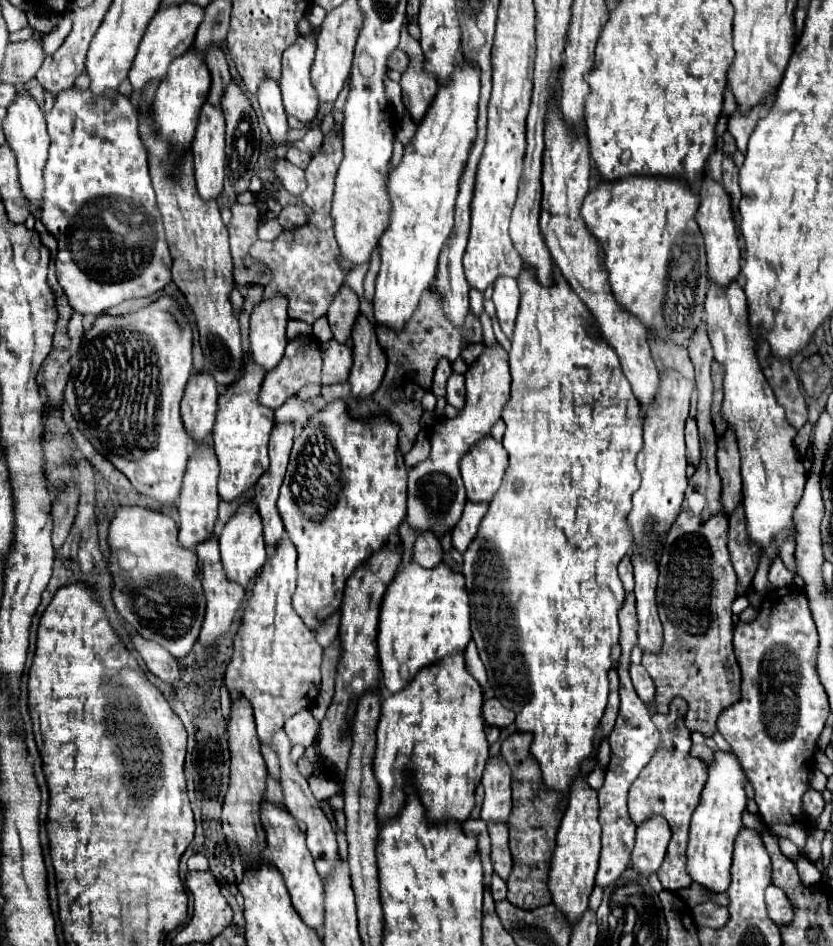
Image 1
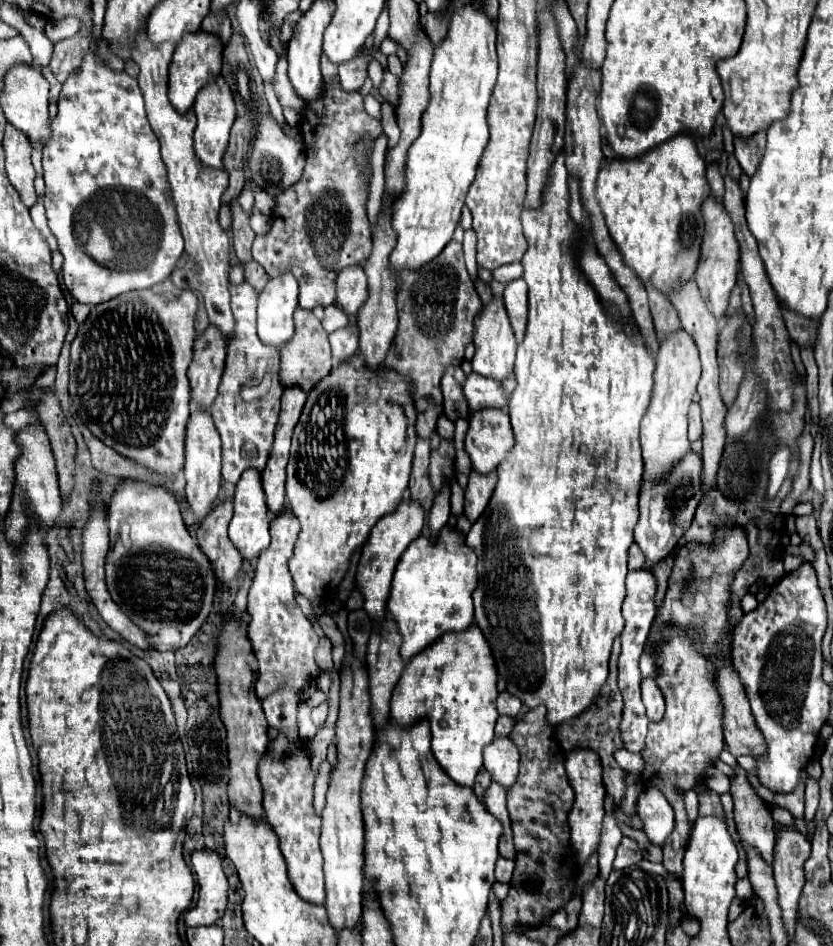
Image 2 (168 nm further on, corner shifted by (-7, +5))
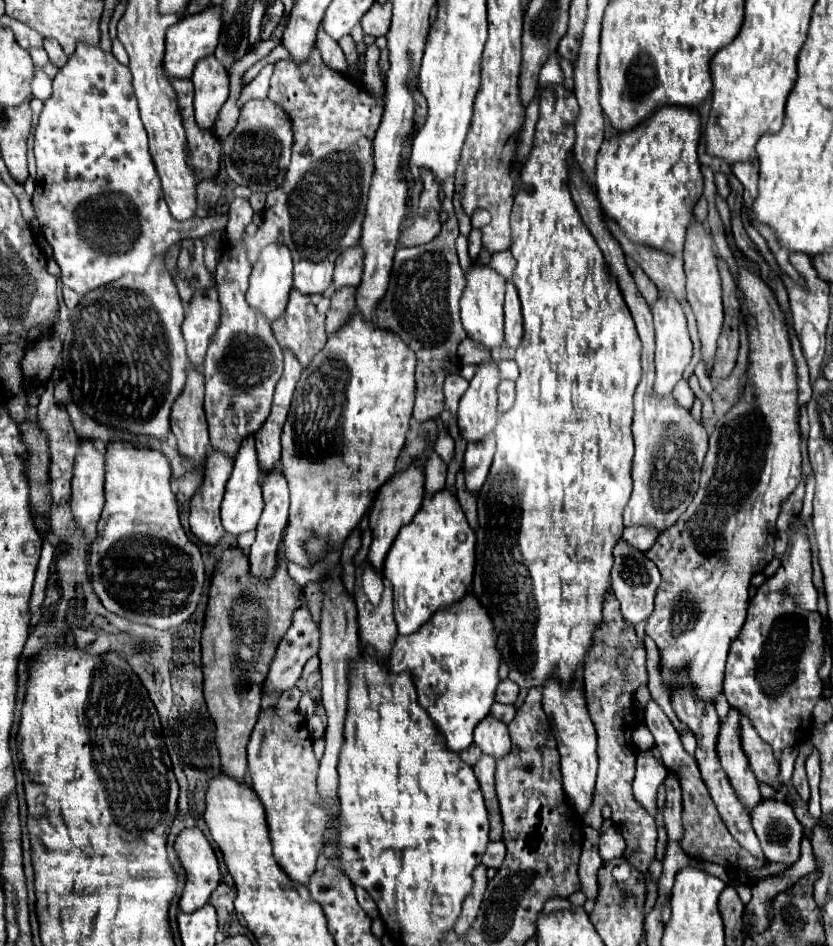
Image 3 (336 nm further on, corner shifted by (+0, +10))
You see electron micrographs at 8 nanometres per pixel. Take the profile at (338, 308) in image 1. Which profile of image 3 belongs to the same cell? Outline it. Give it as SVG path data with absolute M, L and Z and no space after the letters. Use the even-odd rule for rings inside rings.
M357 244L353 248L347 248L335 262L335 276L333 276L335 290L345 286L357 288L361 280L361 272L363 272L363 250Z

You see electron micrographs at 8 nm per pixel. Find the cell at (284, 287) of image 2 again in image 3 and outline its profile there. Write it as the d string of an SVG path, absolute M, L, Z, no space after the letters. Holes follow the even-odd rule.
M271 244L263 248L259 260L253 264L249 278L247 302L261 312L269 322L275 322L287 306L293 286L291 252L285 246Z

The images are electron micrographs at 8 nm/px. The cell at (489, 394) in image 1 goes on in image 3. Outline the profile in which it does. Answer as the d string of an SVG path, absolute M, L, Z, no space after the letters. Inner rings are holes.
M473 264L473 268L465 274L467 286L461 298L461 322L467 330L467 336L489 350L501 346L503 340L503 294L505 294L505 278L499 276L489 266Z

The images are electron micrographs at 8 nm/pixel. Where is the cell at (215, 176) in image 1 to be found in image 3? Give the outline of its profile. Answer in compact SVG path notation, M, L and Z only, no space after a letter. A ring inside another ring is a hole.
M207 56L197 62L191 82L195 86L195 122L211 132L229 96L229 74L215 56Z

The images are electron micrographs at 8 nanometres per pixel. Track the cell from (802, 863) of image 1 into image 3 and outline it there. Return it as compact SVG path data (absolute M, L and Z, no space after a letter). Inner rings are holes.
M763 800L751 814L751 822L757 838L761 840L761 850L769 862L779 862L793 866L799 860L799 844L803 838L803 826L797 822L791 806L781 800Z

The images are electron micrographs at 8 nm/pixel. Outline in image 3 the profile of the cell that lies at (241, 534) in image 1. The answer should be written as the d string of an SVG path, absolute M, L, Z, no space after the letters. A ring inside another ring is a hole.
M245 438L243 444L241 444L241 450L235 456L233 474L231 474L229 482L227 482L225 498L223 498L223 504L221 504L221 522L223 522L223 528L229 534L239 536L243 532L249 532L249 530L257 528L257 522L259 522L259 516L261 516L261 510L263 510L263 496L261 496L259 478L261 478L261 470L257 466L255 440Z

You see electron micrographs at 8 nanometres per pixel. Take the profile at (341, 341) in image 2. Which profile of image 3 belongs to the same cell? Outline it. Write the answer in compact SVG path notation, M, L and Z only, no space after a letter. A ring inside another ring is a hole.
M355 288L337 290L331 296L331 308L329 308L327 320L325 320L327 334L337 332L341 328L341 324L353 316L353 312L355 312Z

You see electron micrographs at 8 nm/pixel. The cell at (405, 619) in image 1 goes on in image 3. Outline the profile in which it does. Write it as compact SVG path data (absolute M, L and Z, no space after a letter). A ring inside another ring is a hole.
M449 490L427 498L415 518L403 526L385 558L383 576L393 584L395 622L401 636L417 632L431 616L457 604L471 588L475 568L475 534Z

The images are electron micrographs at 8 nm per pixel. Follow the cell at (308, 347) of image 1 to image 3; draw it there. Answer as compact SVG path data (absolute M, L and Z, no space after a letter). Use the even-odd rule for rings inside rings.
M295 288L291 290L285 314L273 322L271 328L279 346L291 352L303 368L311 364L315 354L321 352L327 342L325 318L317 312L311 300Z

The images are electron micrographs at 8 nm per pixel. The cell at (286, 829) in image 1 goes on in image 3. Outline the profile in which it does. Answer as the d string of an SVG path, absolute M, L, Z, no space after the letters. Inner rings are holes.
M261 710L247 746L247 758L251 786L267 814L273 856L293 882L307 886L323 848L321 832L325 828L325 810L317 804L315 780L319 762L313 756L313 736L307 730L305 716L295 712L279 718L273 710Z

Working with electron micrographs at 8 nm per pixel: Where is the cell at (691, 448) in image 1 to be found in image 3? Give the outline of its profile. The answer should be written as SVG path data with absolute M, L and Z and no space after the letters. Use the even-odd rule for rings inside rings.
M681 380L681 382L675 386L673 396L675 396L675 400L677 400L679 406L683 406L683 408L687 408L687 410L693 408L695 396L693 396L693 392L691 392L691 388L689 388L689 384L687 384L685 380Z

